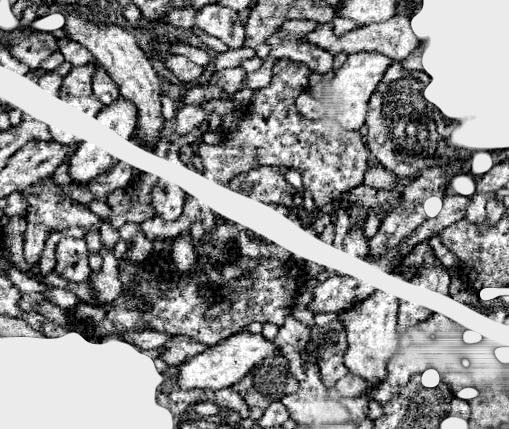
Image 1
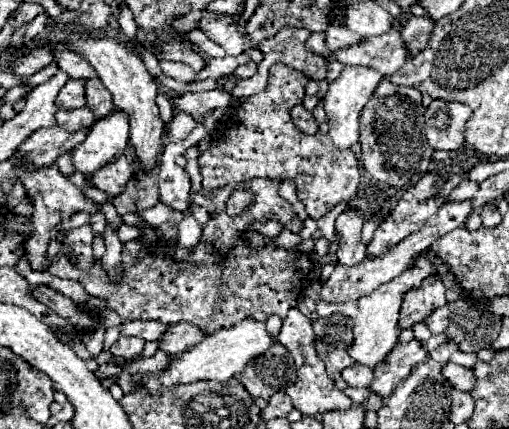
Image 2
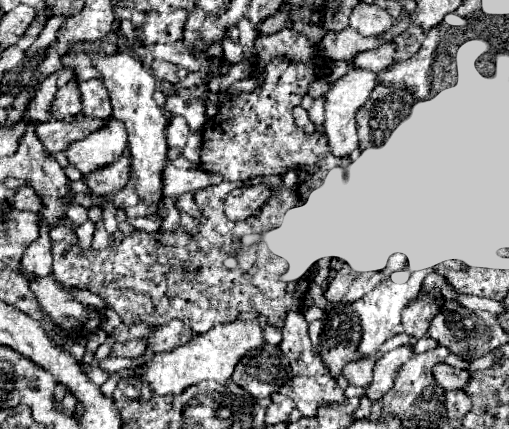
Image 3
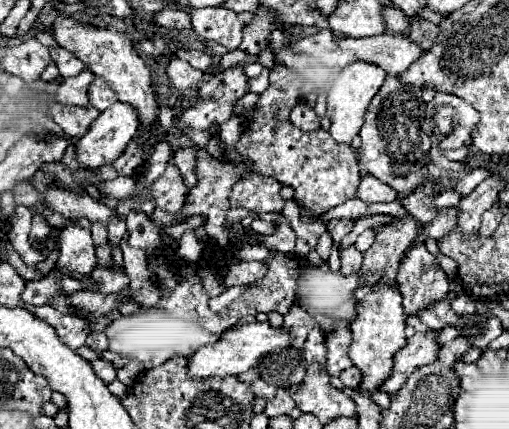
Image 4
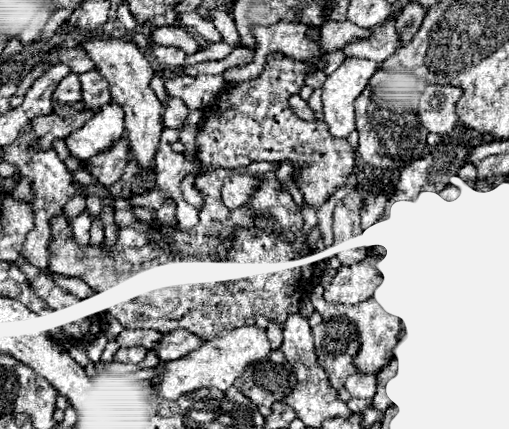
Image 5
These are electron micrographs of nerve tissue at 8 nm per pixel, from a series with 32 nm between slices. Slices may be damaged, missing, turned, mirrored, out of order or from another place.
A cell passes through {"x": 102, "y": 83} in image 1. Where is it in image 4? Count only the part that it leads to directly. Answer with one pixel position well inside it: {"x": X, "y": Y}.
{"x": 100, "y": 97}

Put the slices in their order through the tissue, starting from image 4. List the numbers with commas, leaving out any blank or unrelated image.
4, 1, 2, 5, 3

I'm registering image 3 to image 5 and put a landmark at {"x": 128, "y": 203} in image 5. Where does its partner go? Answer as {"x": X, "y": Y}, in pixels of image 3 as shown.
{"x": 131, "y": 216}

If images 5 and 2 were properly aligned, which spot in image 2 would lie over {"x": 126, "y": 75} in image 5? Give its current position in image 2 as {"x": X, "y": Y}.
{"x": 129, "y": 87}

